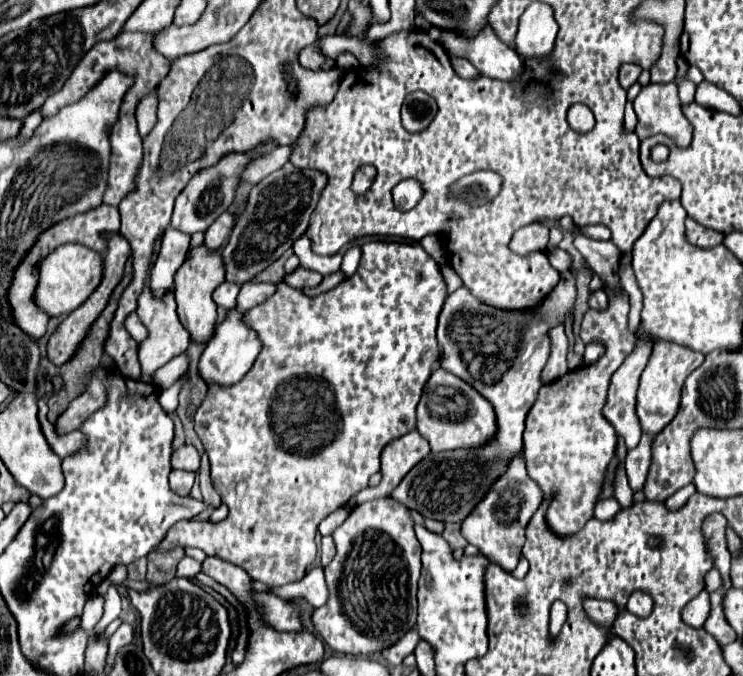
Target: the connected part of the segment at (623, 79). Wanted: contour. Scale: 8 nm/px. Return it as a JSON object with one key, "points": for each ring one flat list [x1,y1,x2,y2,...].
{"points":[[623,64,621,70,619,70,619,82,621,82,621,86,627,90,631,84,637,82,641,72,643,72,643,68,639,64]]}

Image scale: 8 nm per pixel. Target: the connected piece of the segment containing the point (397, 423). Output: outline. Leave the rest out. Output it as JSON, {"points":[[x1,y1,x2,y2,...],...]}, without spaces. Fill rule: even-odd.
{"points":[[371,240,361,246,361,252,363,252,363,256,361,256,361,264,359,264,357,272,351,278,345,278,333,290,309,298,301,290,291,288,289,284,285,284,281,280,277,284,275,296,269,296,263,304,257,304,243,316,243,322,247,326,251,326,251,330,257,332,263,348,253,364,251,372,247,372,247,376,239,384,235,384,231,388,211,386,207,398,203,400,203,404,199,406,199,410,195,414,195,432,197,432,199,440,203,442,205,452,209,456,213,486,215,486,215,490,219,490,223,504,227,504,229,514,219,524,211,524,209,520,195,519,173,524,169,528,167,536,163,538,163,542,157,546,159,552,167,552,177,546,181,546,181,548,193,546,193,548,201,548,207,556,217,556,221,560,241,566,253,580,259,580,269,588,297,582,303,578,309,564,315,560,317,548,315,548,313,538,315,538,315,530,317,530,319,522,325,516,329,516,331,512,335,512,337,508,341,508,343,504,347,504,349,498,353,498,357,492,367,488,369,478,379,472,379,454,385,448,385,444,389,444,391,440,395,440,415,428,415,408,417,408,421,390,423,390,427,378,431,376,433,364,439,356,435,328,437,328,437,316,439,316,441,306,447,296,445,282,443,282,437,262,431,256,427,256,427,252,419,244]]}

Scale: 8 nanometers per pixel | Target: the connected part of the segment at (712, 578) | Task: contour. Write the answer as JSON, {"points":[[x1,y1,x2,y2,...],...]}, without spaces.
{"points":[[712,568,705,576,705,587,704,589,711,593,719,588,722,584,721,576,719,571,715,568]]}

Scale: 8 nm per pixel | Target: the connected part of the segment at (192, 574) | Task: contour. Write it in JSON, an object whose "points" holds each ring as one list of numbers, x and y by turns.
{"points":[[185,556,178,564,176,569,176,577,185,577,195,579,201,572,201,563,195,559]]}

